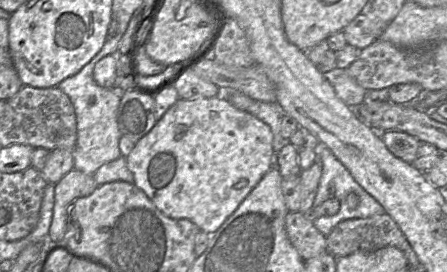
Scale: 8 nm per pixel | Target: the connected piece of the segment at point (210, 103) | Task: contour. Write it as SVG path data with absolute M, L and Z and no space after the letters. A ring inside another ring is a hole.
M178 99L126 156L134 184L155 206L173 219L188 219L201 231L215 233L272 167L273 133L254 115L237 109L226 99Z

